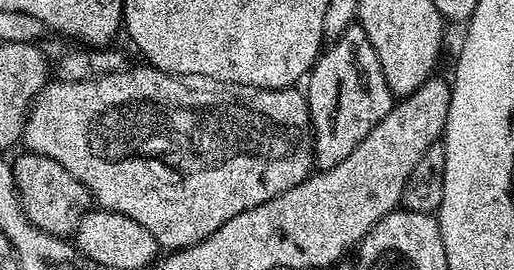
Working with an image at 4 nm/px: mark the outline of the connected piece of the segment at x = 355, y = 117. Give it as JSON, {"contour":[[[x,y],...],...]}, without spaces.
{"contour":[[[351,24],[343,34],[333,39],[319,53],[314,66],[310,69],[304,82],[306,103],[310,109],[310,128],[314,136],[314,161],[318,170],[327,170],[340,160],[344,160],[372,132],[372,128],[394,107],[396,96],[388,88],[388,80],[384,80],[384,72],[380,68],[380,60],[376,56],[376,48],[368,44],[368,36],[361,26]]]}

